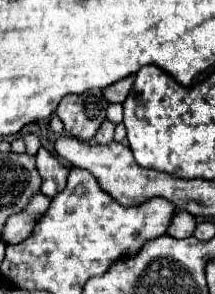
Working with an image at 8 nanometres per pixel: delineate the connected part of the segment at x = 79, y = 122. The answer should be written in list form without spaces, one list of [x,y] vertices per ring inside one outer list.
[[[88,89],[80,95],[66,95],[60,101],[56,115],[64,123],[68,135],[80,141],[90,141],[106,121],[108,105],[102,89]]]

